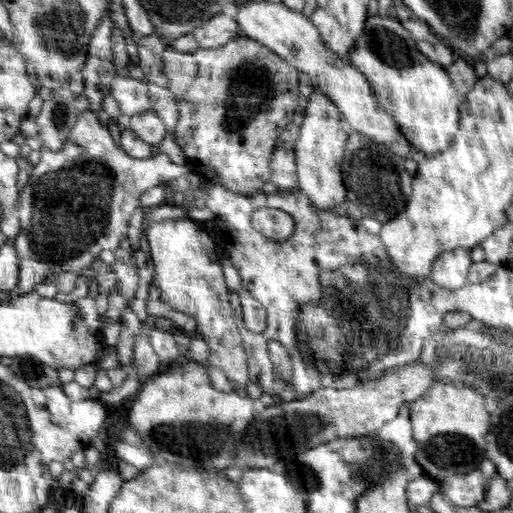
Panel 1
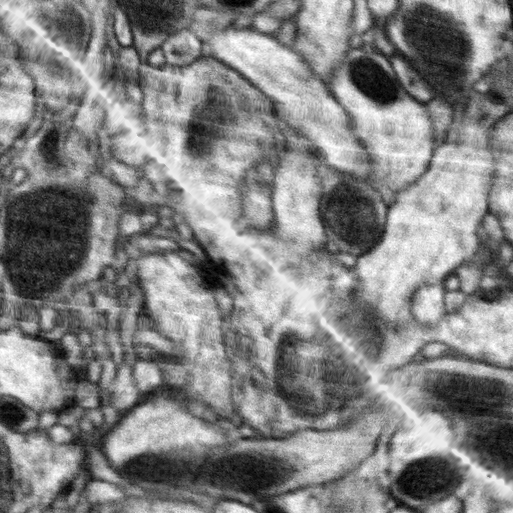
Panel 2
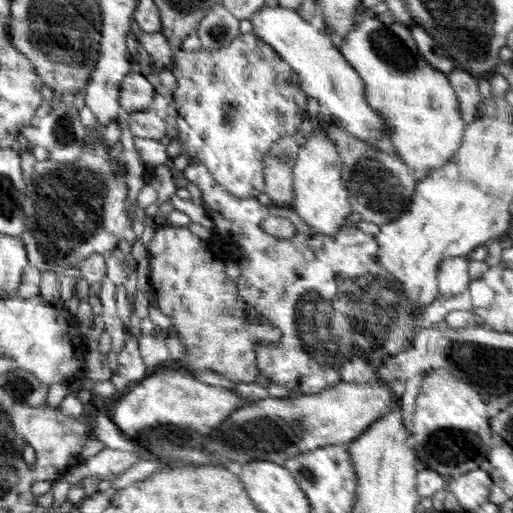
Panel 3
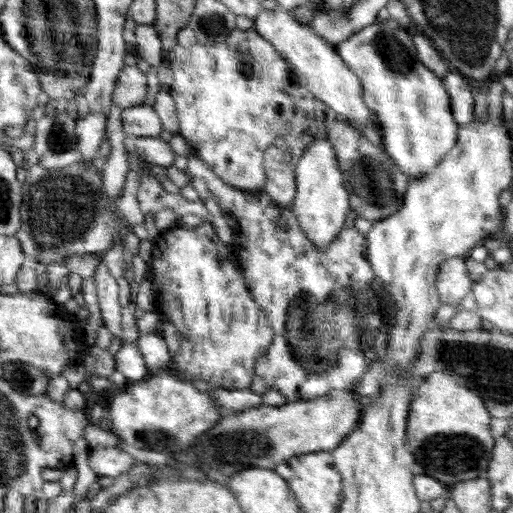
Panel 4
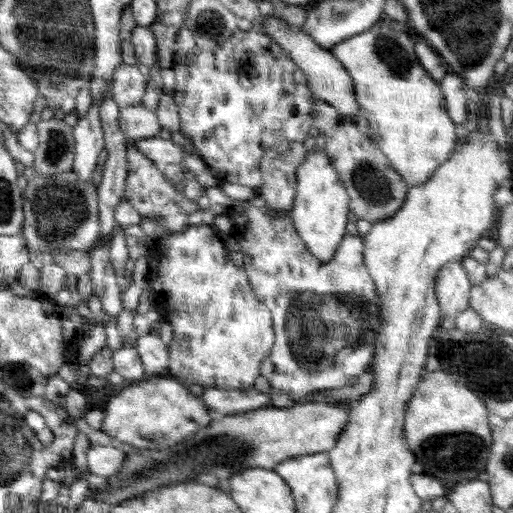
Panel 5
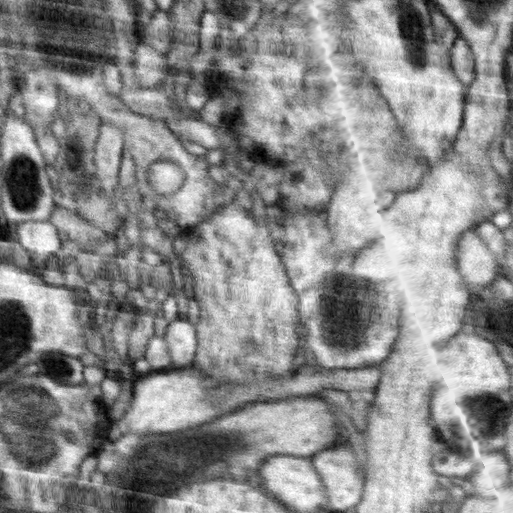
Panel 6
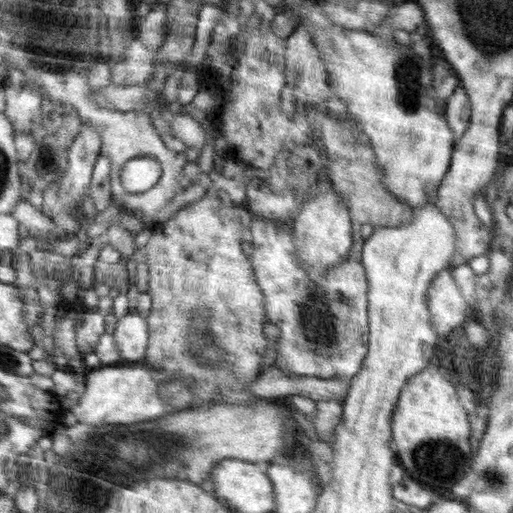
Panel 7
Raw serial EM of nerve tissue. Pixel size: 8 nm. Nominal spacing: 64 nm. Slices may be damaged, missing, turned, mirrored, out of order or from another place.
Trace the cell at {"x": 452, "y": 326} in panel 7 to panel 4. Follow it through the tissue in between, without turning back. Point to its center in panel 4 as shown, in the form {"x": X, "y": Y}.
{"x": 453, "y": 284}

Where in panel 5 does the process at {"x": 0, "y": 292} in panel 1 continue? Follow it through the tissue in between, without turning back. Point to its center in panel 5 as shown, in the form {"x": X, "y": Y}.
{"x": 7, "y": 255}

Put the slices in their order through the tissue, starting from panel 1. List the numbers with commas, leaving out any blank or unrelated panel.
1, 2, 3, 4, 5, 6, 7

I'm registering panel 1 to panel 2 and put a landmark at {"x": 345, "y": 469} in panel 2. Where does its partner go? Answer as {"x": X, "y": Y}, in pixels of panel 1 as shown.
{"x": 367, "y": 428}

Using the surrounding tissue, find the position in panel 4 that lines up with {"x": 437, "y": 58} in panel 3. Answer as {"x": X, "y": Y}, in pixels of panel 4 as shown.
{"x": 436, "y": 60}

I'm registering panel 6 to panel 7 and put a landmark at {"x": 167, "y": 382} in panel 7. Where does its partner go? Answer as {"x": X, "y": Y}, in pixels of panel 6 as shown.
{"x": 212, "y": 388}

